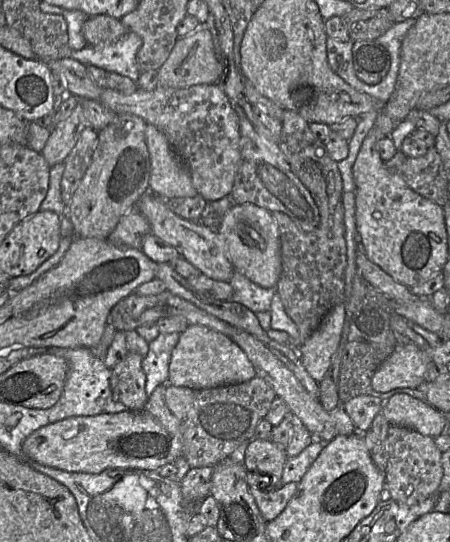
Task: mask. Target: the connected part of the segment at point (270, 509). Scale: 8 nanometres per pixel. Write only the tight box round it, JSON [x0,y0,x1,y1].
[249,482,298,523]

